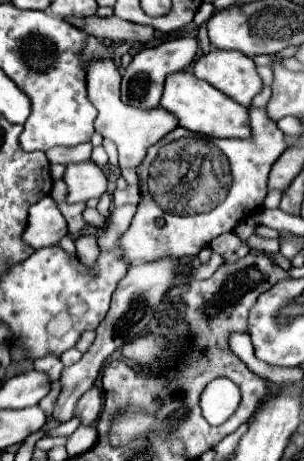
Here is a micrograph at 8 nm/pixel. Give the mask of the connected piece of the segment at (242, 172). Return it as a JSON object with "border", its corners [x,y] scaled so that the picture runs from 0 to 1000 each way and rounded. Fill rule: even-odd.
{"border":[[[822,234],[822,273],[829,273],[829,295],[809,304],[789,304],[789,299],[757,299],[757,304],[704,299],[697,304],[743,334],[743,343],[757,351],[763,403],[757,403],[737,438],[724,438],[704,456],[671,460],[671,464],[632,464],[632,469],[546,464],[487,421],[480,390],[487,390],[487,364],[493,364],[500,347],[513,343],[533,312],[553,312],[553,308],[579,304],[586,295],[559,291],[553,299],[539,299],[533,308],[520,308],[513,317],[500,317],[487,325],[480,347],[447,369],[454,386],[461,386],[461,412],[467,412],[467,434],[454,443],[454,460],[447,460],[428,495],[414,499],[414,508],[388,521],[401,555],[421,573],[507,568],[507,564],[526,564],[546,555],[566,555],[566,560],[651,555],[651,547],[664,542],[671,529],[684,529],[697,516],[711,516],[737,503],[763,503],[809,469],[822,469],[842,451],[862,447],[875,416],[882,416],[882,373],[888,373],[895,356],[921,343],[921,334],[947,321],[947,312],[934,304],[934,286],[921,286],[908,265],[888,260],[875,252],[875,239],[862,239],[862,234]]]}

